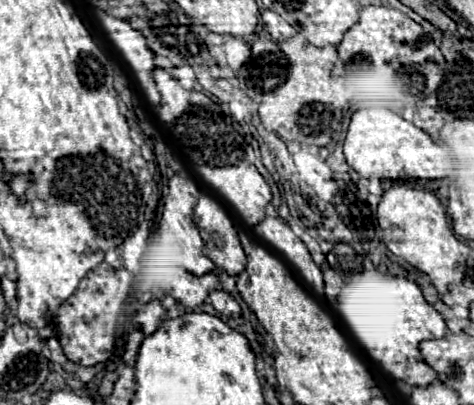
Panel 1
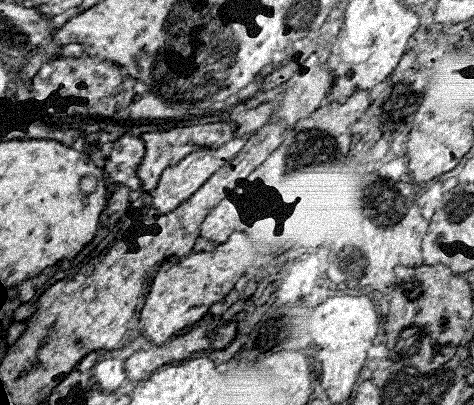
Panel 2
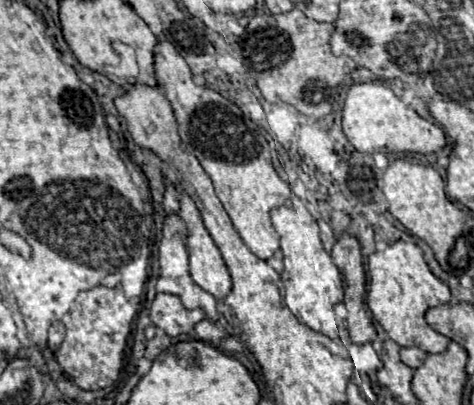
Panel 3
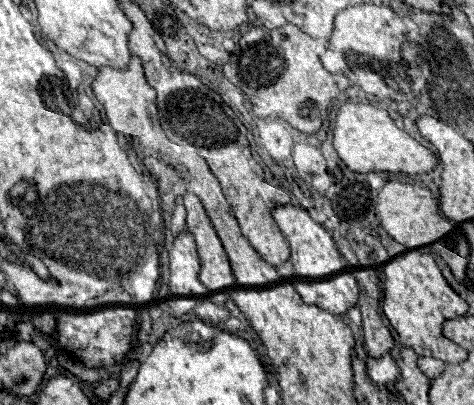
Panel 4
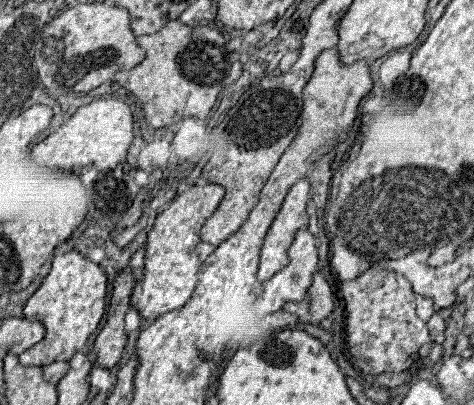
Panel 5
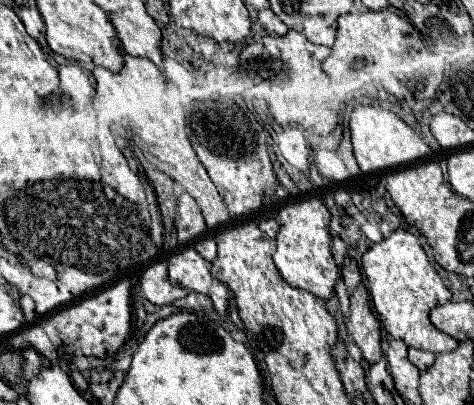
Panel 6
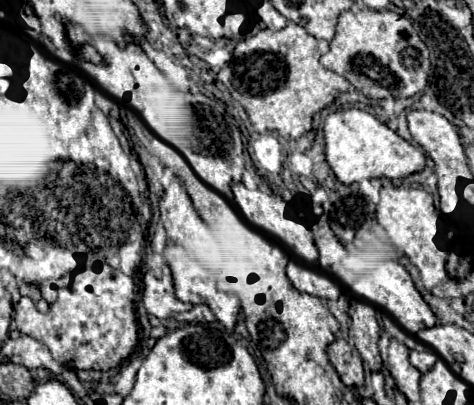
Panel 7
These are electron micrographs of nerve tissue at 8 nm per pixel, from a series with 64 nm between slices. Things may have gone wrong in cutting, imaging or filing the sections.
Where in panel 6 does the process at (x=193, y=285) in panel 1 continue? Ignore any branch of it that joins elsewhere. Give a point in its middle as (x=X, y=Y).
(x=155, y=285)

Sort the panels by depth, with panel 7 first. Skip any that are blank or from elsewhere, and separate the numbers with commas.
7, 6, 5, 4, 3, 2, 1

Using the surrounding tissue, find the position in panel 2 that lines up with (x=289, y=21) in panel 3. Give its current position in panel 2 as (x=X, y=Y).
(x=414, y=216)

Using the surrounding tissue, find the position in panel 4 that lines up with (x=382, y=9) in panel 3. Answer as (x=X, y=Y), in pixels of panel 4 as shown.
(x=377, y=26)

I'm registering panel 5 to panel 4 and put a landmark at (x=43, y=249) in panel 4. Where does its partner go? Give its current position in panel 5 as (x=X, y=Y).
(x=447, y=227)

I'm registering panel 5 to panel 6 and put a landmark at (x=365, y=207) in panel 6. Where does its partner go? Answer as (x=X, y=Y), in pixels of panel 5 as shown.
(x=109, y=228)

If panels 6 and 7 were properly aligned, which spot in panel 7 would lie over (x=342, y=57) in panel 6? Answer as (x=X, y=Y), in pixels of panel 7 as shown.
(x=343, y=53)

